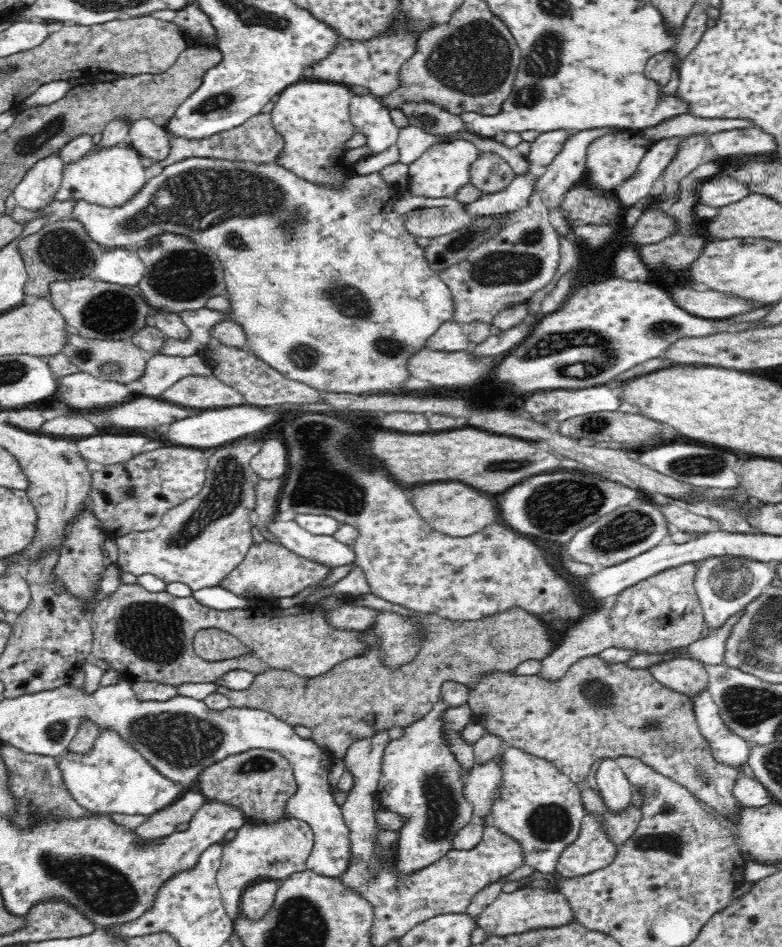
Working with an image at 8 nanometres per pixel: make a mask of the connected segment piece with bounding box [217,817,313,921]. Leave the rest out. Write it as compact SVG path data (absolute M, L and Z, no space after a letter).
M288 817L274 822L246 822L238 829L236 836L223 847L223 857L217 872L217 887L220 889L220 896L230 919L235 921L242 915L241 896L250 885L264 880L285 879L292 873L306 869L305 864L313 847L312 834L311 826L307 822Z

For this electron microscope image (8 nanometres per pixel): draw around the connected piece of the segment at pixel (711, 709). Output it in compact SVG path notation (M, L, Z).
M706 688L691 699L700 732L710 743L716 760L740 769L750 754L749 741L728 728Z

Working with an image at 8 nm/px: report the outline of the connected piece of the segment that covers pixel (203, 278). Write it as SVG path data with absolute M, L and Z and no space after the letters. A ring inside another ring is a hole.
M162 232L136 248L145 262L146 270L138 288L155 309L165 309L180 314L206 307L206 302L226 291L225 268L214 250L192 242L184 235Z

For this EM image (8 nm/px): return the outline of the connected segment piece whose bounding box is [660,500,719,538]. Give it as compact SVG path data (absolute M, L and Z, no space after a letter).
M678 500L676 504L660 506L660 509L671 524L678 527L680 532L692 535L692 538L719 531L712 520L694 514L692 506L686 501Z

